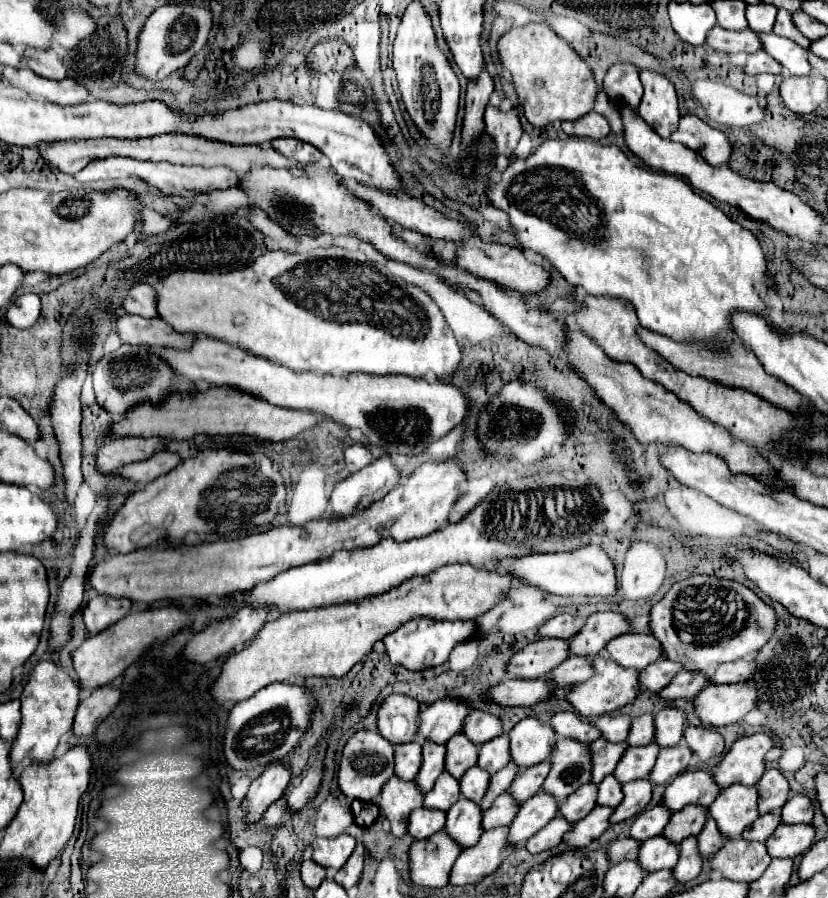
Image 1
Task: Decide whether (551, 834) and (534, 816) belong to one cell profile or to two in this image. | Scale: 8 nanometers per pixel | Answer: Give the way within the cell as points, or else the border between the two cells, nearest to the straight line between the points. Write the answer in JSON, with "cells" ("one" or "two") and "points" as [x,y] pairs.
{"cells":"two","points":[[524,847],[528,839],[531,839],[542,827],[545,827],[557,816]]}

